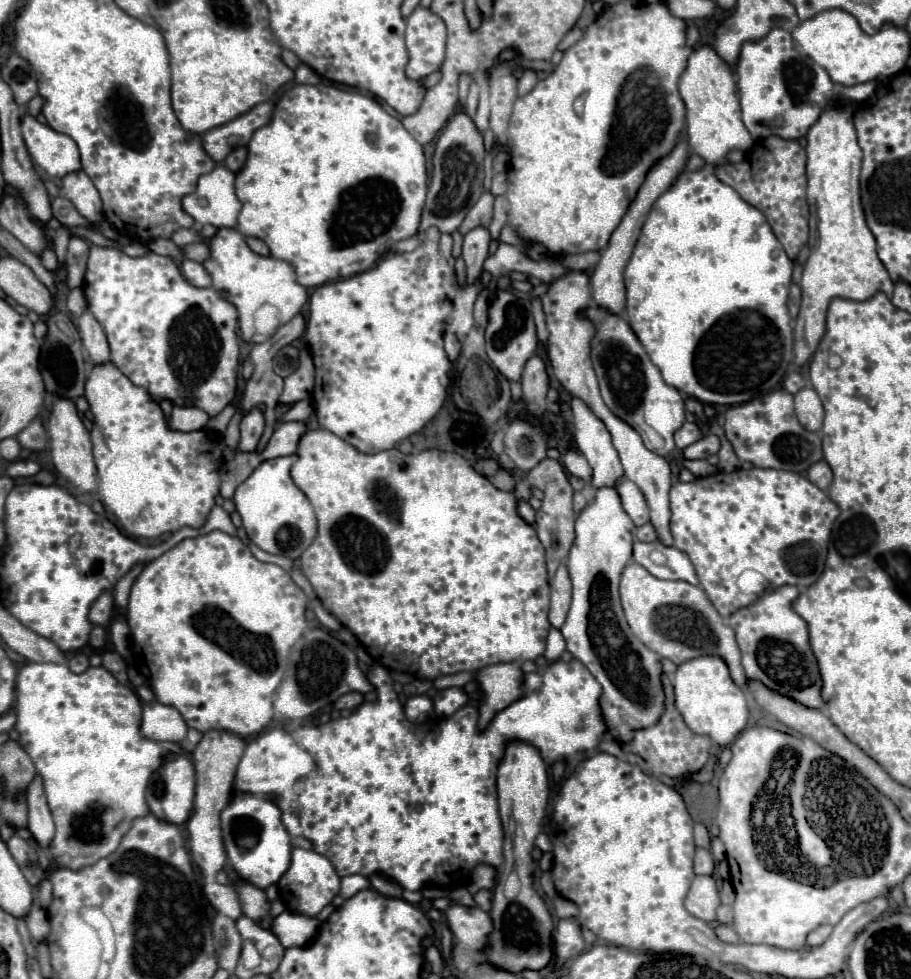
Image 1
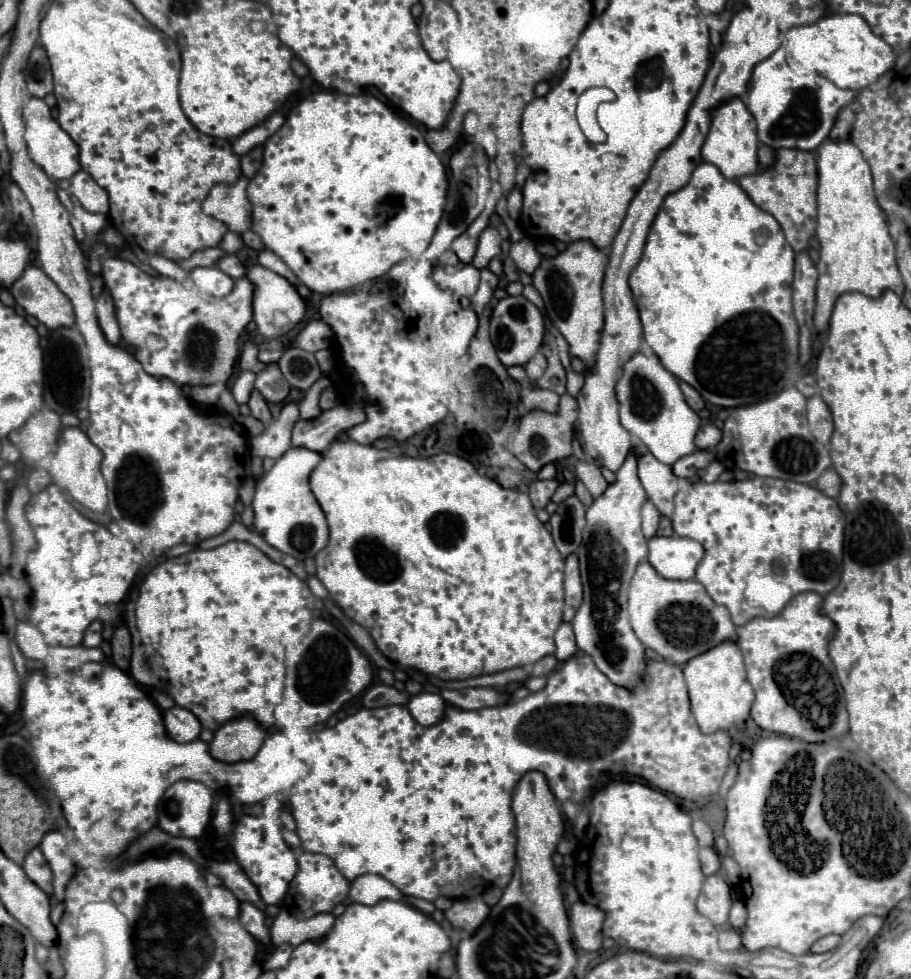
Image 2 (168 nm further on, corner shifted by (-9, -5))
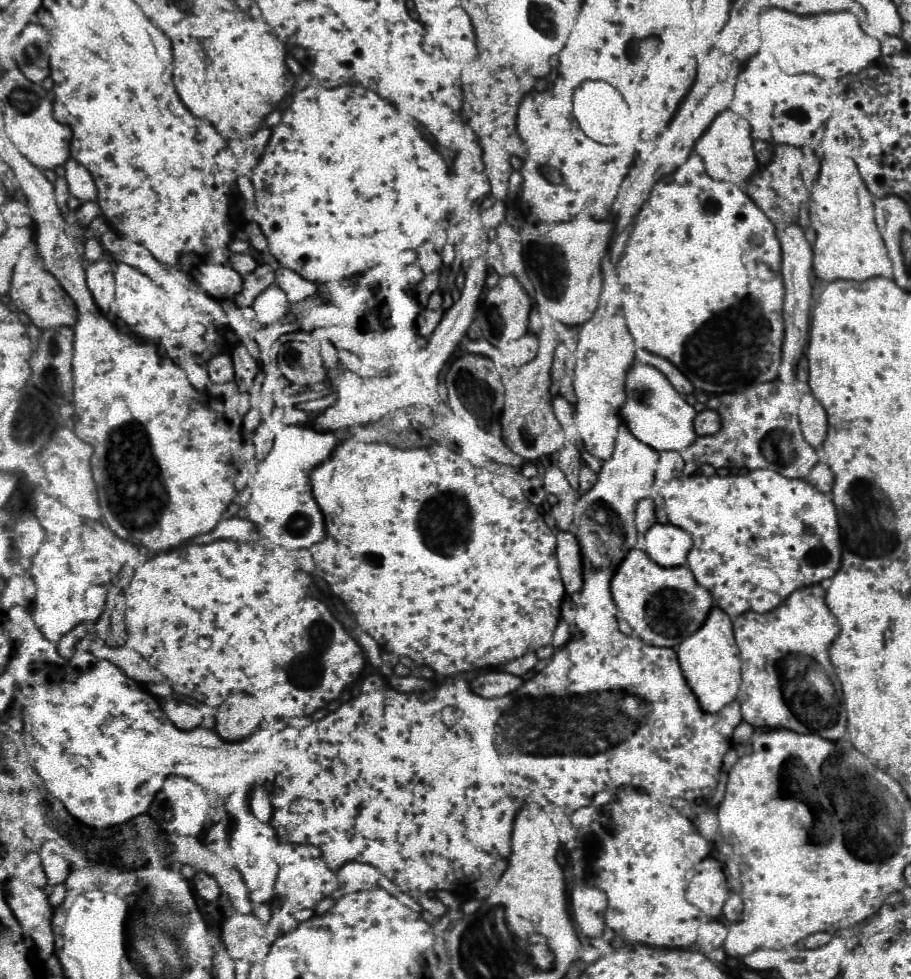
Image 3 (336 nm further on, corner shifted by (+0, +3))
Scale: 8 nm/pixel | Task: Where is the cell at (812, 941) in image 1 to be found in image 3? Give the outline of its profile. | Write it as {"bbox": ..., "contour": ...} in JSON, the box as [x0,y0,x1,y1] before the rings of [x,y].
{"bbox":[804,931,832,949],"contour":[[[820,931],[820,933],[812,933],[812,935],[808,935],[808,937],[804,939],[804,947],[808,947],[808,949],[812,949],[812,947],[820,947],[820,945],[828,943],[830,939],[832,939],[830,933],[824,933],[824,931]]]}

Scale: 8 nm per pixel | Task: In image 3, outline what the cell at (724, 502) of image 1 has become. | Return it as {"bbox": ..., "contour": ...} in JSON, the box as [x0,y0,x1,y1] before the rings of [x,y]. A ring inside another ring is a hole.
{"bbox":[660,469,840,615],"contour":[[[754,469],[754,471],[748,471],[748,473],[740,473],[740,475],[702,475],[702,473],[692,473],[692,475],[684,475],[680,473],[678,477],[674,477],[672,481],[668,481],[668,485],[664,485],[660,489],[660,495],[664,499],[664,507],[666,507],[666,513],[668,513],[668,521],[684,531],[688,531],[694,539],[694,545],[688,553],[688,567],[692,569],[696,581],[706,587],[712,597],[714,597],[714,605],[722,611],[726,611],[728,615],[740,615],[740,613],[746,613],[746,611],[756,611],[756,613],[766,613],[770,609],[774,609],[778,603],[782,603],[794,589],[798,587],[808,587],[808,585],[814,585],[814,583],[822,583],[824,579],[830,579],[838,569],[840,569],[840,545],[838,545],[838,513],[836,513],[836,507],[832,503],[832,499],[826,495],[826,493],[820,493],[816,487],[812,487],[806,479],[788,479],[772,469]],[[752,567],[768,567],[770,571],[774,571],[782,585],[776,593],[770,593],[766,589],[760,589],[760,587],[752,587],[750,585],[750,573],[752,573]]]}

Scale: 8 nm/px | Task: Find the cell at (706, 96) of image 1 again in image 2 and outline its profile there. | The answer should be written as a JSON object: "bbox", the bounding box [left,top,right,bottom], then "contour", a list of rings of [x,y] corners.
{"bbox":[701,99,759,179],"contour":[[[729,99],[725,103],[721,103],[715,111],[713,111],[713,121],[711,121],[711,129],[709,135],[703,143],[701,155],[703,161],[713,163],[719,167],[719,171],[723,173],[725,179],[739,179],[743,175],[753,175],[757,173],[757,149],[759,149],[759,139],[757,139],[757,125],[753,121],[753,115],[749,113],[749,109],[745,107],[743,99]]]}

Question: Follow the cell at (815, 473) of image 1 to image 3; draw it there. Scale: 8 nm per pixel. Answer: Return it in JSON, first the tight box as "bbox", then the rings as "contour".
{"bbox":[808,461,834,493],"contour":[[[820,461],[812,471],[810,471],[810,475],[808,475],[808,481],[816,487],[816,489],[820,489],[820,491],[824,491],[824,493],[828,493],[830,489],[832,489],[832,483],[834,483],[834,475],[832,475],[832,471],[830,471],[830,467],[824,463],[824,461]]]}

